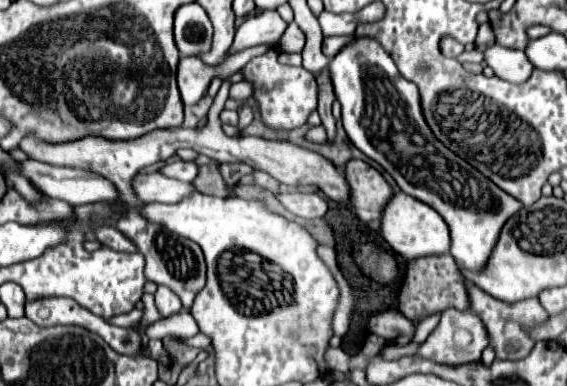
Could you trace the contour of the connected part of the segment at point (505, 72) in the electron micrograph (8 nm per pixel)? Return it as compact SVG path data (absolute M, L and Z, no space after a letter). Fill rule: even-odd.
M493 44L491 48L485 50L485 62L495 70L495 76L513 84L525 82L533 70L525 52L505 48L499 44Z

